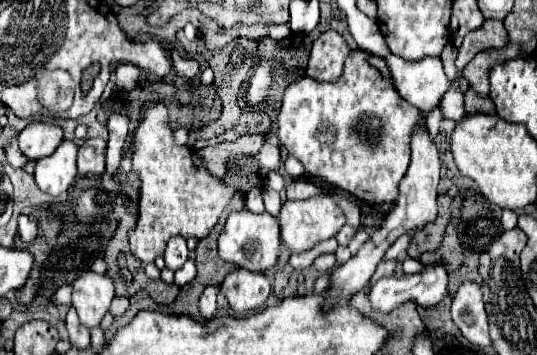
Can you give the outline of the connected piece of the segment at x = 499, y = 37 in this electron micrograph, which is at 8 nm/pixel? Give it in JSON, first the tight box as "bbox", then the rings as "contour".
{"bbox":[455,19,509,71],"contour":[[[487,19],[481,29],[477,29],[475,33],[469,33],[463,39],[463,45],[461,45],[457,61],[455,61],[457,71],[463,71],[465,65],[477,53],[487,51],[487,49],[503,49],[507,43],[509,43],[509,37],[507,37],[507,29],[503,27],[503,21]]]}

